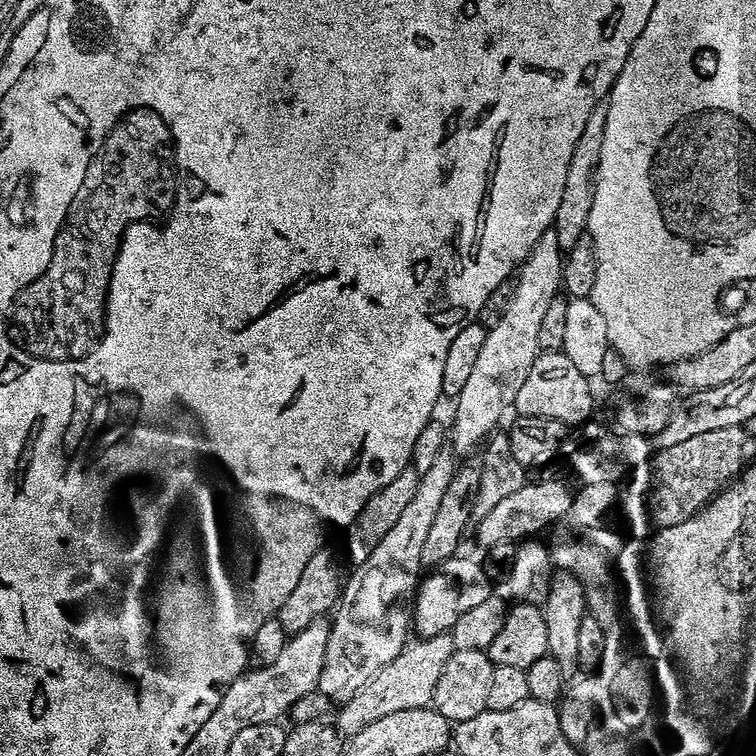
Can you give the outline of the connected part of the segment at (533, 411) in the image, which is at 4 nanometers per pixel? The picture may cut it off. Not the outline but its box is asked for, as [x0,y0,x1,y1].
[514,351,593,426]

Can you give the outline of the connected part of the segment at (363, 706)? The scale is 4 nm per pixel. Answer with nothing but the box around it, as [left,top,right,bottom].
[334,633,455,738]

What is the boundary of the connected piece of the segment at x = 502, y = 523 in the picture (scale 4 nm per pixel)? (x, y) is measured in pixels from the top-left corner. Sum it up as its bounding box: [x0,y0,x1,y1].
[476,480,576,549]

